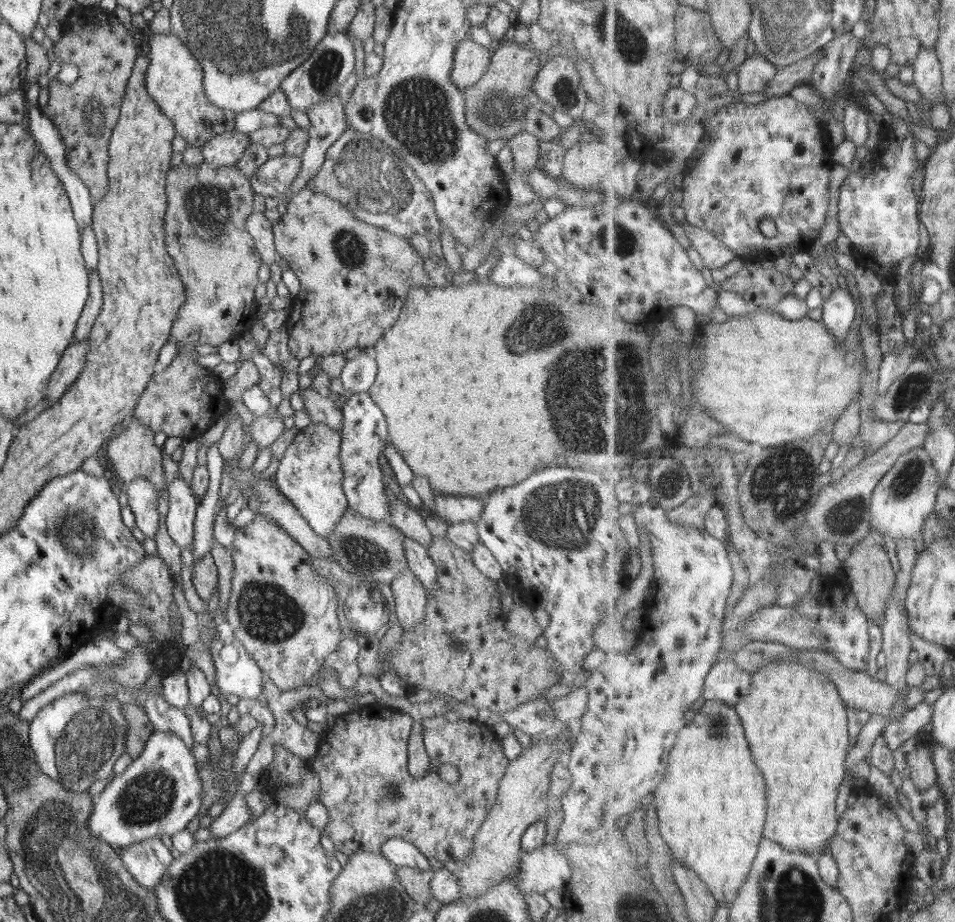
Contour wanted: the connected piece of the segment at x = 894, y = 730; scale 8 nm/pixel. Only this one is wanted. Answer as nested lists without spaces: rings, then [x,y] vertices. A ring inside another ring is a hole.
[[[923,702],[916,708],[908,711],[902,719],[894,718],[890,722],[884,735],[888,739],[888,745],[897,751],[904,742],[912,736],[920,735],[921,732],[932,724],[935,718],[935,705]]]

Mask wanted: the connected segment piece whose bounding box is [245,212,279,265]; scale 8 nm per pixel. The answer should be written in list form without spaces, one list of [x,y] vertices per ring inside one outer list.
[[[253,212],[246,219],[246,230],[252,235],[255,247],[264,263],[271,265],[279,256],[275,249],[273,225],[264,212]]]

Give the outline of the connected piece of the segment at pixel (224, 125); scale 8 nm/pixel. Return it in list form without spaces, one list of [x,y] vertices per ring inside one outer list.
[[[174,32],[167,35],[149,33],[148,48],[145,50],[148,60],[148,68],[146,69],[146,88],[148,94],[152,96],[152,100],[156,102],[156,106],[174,123],[175,134],[182,136],[188,145],[196,146],[196,148],[204,147],[206,141],[216,136],[224,134],[224,131],[236,130],[234,128],[234,117],[236,113],[230,112],[229,109],[221,109],[213,105],[206,97],[204,86],[202,86],[204,72],[202,65],[190,53],[190,50],[184,45]]]

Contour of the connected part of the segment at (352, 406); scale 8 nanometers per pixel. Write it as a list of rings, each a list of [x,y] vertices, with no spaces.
[[[367,393],[347,395],[340,412],[343,418],[339,462],[344,476],[342,490],[348,498],[349,508],[372,521],[390,524],[390,503],[385,492],[389,478],[380,465],[380,452],[388,444],[387,420]]]

